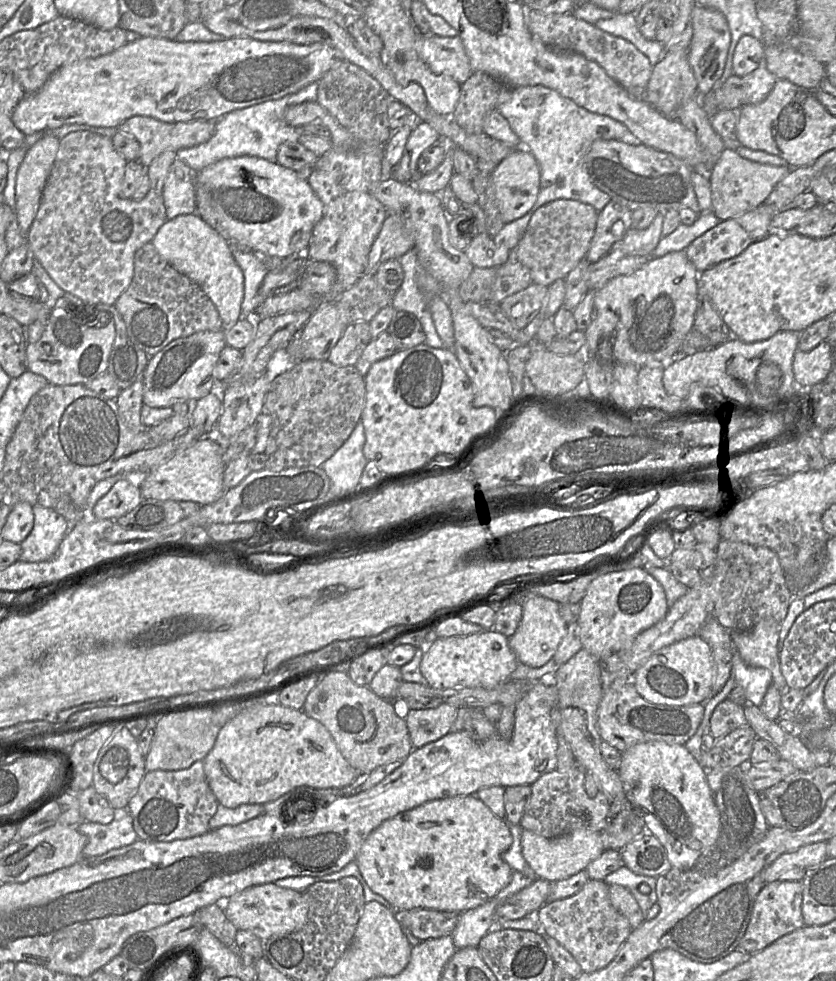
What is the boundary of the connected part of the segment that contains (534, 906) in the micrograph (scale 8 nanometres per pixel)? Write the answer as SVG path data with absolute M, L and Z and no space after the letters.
M537 878L496 908L499 919L517 920L534 916L548 902L551 883Z

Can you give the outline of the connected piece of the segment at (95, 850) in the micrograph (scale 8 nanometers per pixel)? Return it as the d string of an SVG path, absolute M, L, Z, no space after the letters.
M130 814L109 824L82 821L77 829L87 837L83 857L101 856L113 849L131 845L139 839Z

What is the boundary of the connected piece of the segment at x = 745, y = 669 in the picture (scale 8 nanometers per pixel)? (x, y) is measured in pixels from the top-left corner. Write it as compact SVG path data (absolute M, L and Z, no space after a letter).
M734 650L732 675L737 685L740 685L750 703L759 706L765 693L772 684L772 674L764 667L754 667L746 664Z

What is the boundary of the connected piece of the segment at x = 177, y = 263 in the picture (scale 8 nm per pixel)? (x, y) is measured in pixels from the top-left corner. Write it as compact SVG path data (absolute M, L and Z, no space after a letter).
M197 214L179 215L167 220L158 229L151 243L165 261L203 290L214 304L223 327L230 327L241 318L243 272L236 263L227 240Z

